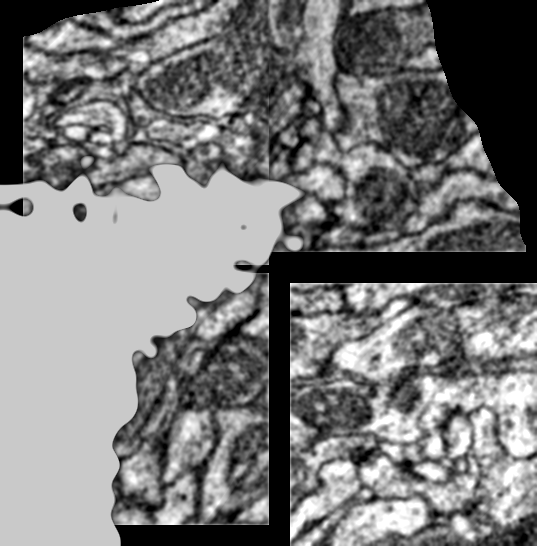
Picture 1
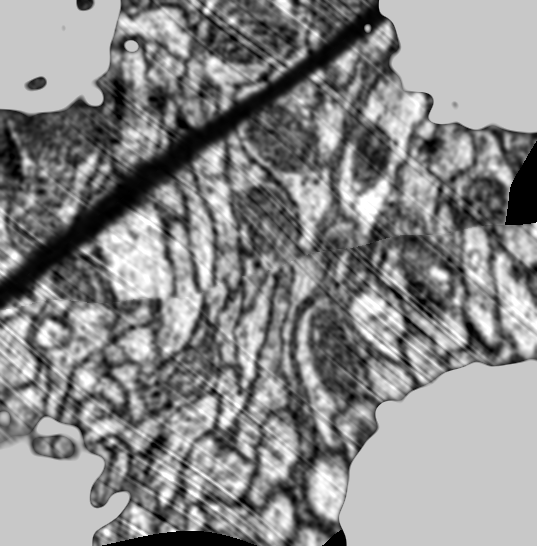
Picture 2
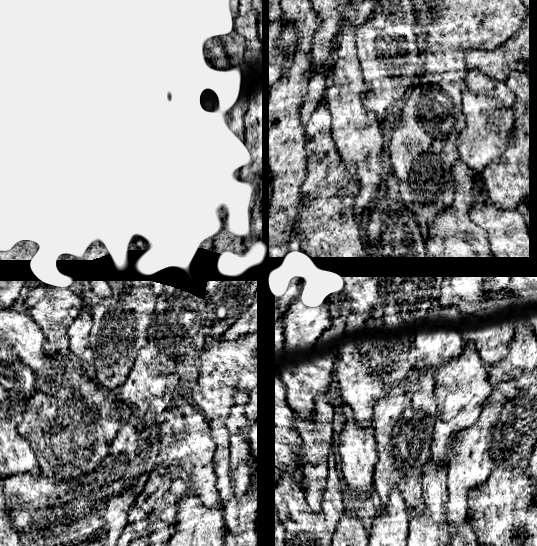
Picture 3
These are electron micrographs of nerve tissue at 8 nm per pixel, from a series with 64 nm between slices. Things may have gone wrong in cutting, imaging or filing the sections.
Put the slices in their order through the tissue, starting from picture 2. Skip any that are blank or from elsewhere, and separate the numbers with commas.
2, 1, 3

